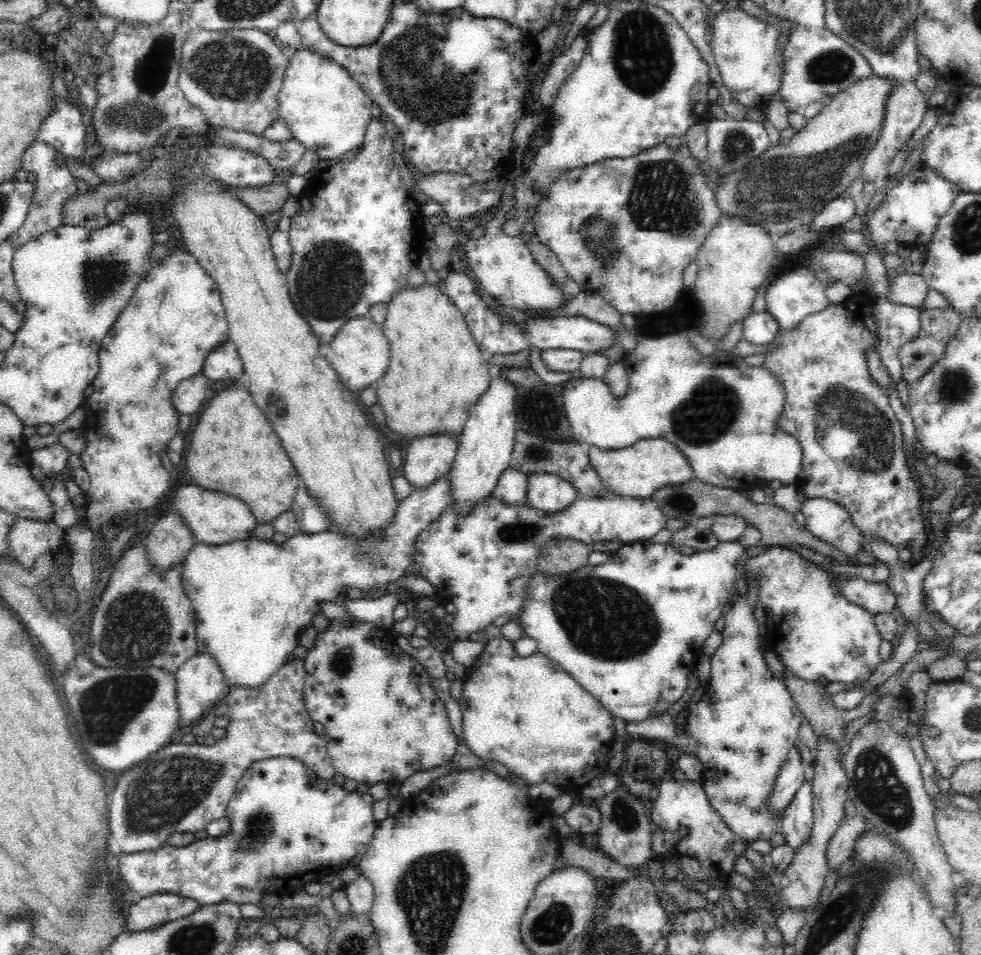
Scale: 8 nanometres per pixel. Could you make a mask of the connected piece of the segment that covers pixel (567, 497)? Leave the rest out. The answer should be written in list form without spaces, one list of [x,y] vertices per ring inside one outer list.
[[[536,473],[527,478],[526,504],[548,511],[558,513],[570,507],[579,496],[575,485],[559,476],[550,473]]]

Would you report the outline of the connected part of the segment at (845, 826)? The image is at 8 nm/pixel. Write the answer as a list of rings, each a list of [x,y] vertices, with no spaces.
[[[858,814],[839,824],[826,845],[827,870],[840,868],[844,860],[853,854],[857,838],[868,828],[863,816]]]

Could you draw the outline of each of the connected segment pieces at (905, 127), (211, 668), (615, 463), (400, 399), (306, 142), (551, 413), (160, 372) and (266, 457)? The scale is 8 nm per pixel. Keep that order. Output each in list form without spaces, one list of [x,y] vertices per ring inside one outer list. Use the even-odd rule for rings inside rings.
[[[915,79],[894,82],[894,91],[891,92],[887,100],[886,114],[883,118],[883,127],[881,128],[875,147],[864,160],[860,180],[864,183],[862,193],[867,193],[872,198],[879,188],[885,186],[889,178],[888,166],[890,160],[896,154],[896,151],[909,140],[914,130],[920,126],[925,112],[928,110],[928,100],[922,96],[920,89],[916,86]]]
[[[200,653],[192,656],[176,673],[176,705],[180,714],[178,728],[196,724],[206,712],[213,711],[221,703],[222,694],[227,689],[225,677],[212,656]]]
[[[642,439],[632,446],[604,451],[597,446],[586,447],[589,463],[596,474],[600,475],[601,486],[616,496],[627,496],[635,499],[645,499],[659,488],[670,484],[690,482],[695,478],[688,460],[676,445],[666,439]]]
[[[427,281],[418,287],[406,285],[394,297],[387,304],[388,314],[381,325],[390,347],[390,360],[383,378],[374,384],[377,406],[382,406],[388,428],[404,438],[428,435],[456,438],[463,431],[471,408],[491,383],[487,357],[475,343],[462,312],[438,285]]]
[[[301,49],[290,58],[279,92],[279,118],[285,122],[292,138],[305,150],[316,152],[320,159],[341,157],[363,143],[373,105],[364,89],[334,60],[308,49]]]
[[[530,366],[519,369],[504,367],[500,370],[498,377],[504,377],[516,387],[517,430],[548,440],[576,441],[564,412],[563,398],[561,393],[556,391],[555,385],[545,383]]]
[[[186,249],[174,250],[162,264],[154,266],[148,276],[137,282],[129,304],[103,338],[98,376],[90,382],[93,393],[83,405],[85,421],[81,429],[86,448],[79,457],[81,467],[90,477],[85,514],[90,530],[102,527],[110,519],[123,519],[130,512],[146,511],[156,506],[170,490],[170,472],[162,465],[160,454],[167,452],[168,442],[179,433],[180,415],[170,403],[172,392],[182,380],[200,374],[204,359],[228,338],[228,321],[219,288],[202,270],[196,257],[186,254]]]
[[[232,385],[214,396],[196,424],[186,452],[186,466],[194,484],[234,495],[248,505],[256,524],[272,522],[292,508],[301,484],[295,465],[284,451],[273,426],[243,385]]]

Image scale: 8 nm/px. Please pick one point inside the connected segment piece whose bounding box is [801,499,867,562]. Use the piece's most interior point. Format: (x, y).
(828, 521)

